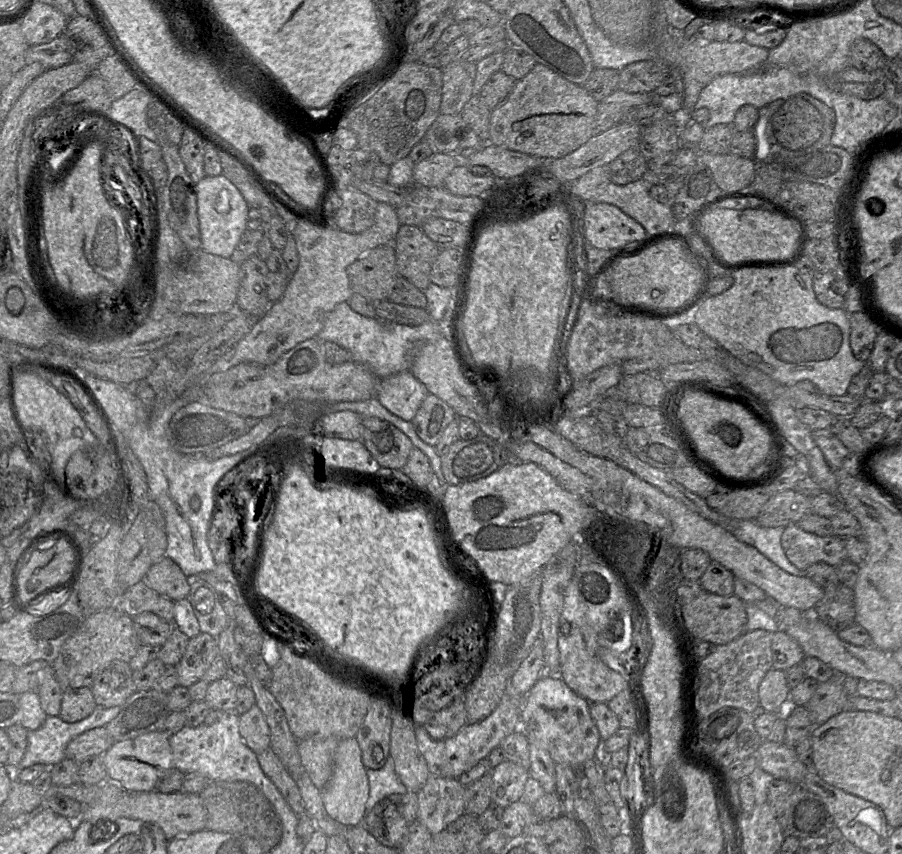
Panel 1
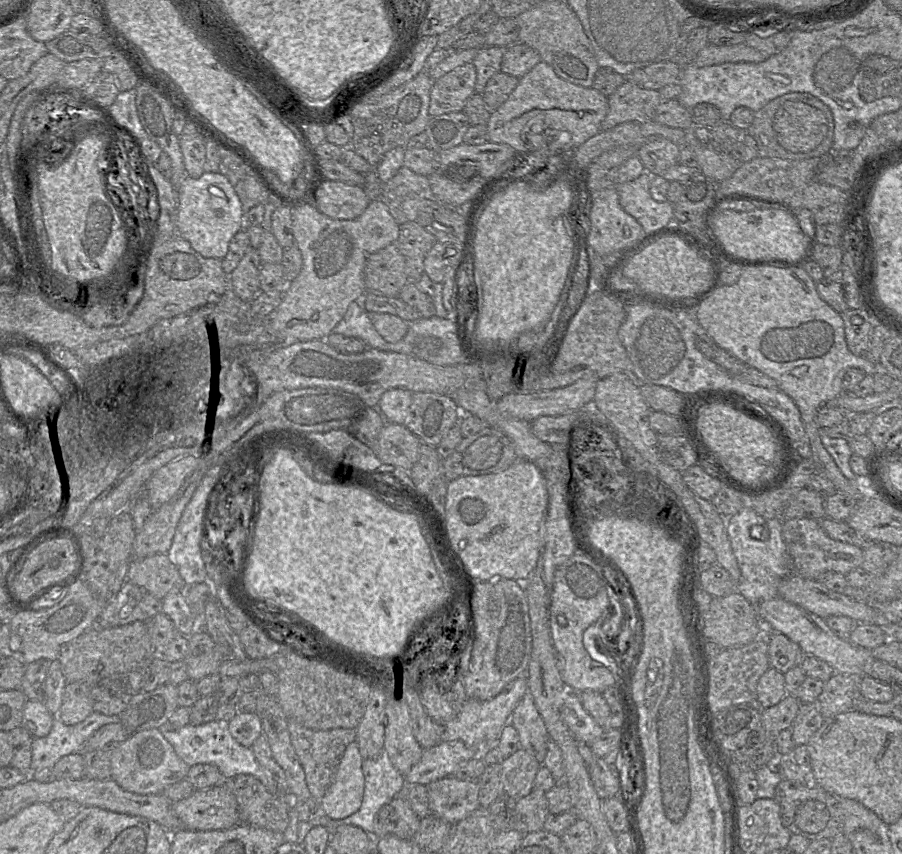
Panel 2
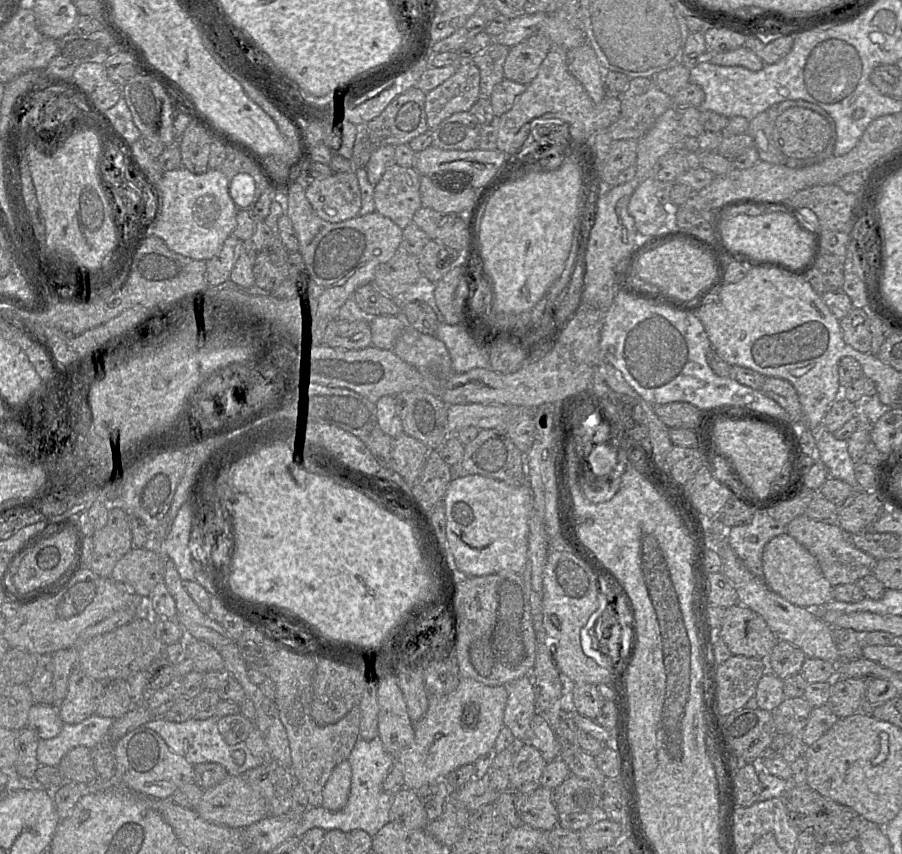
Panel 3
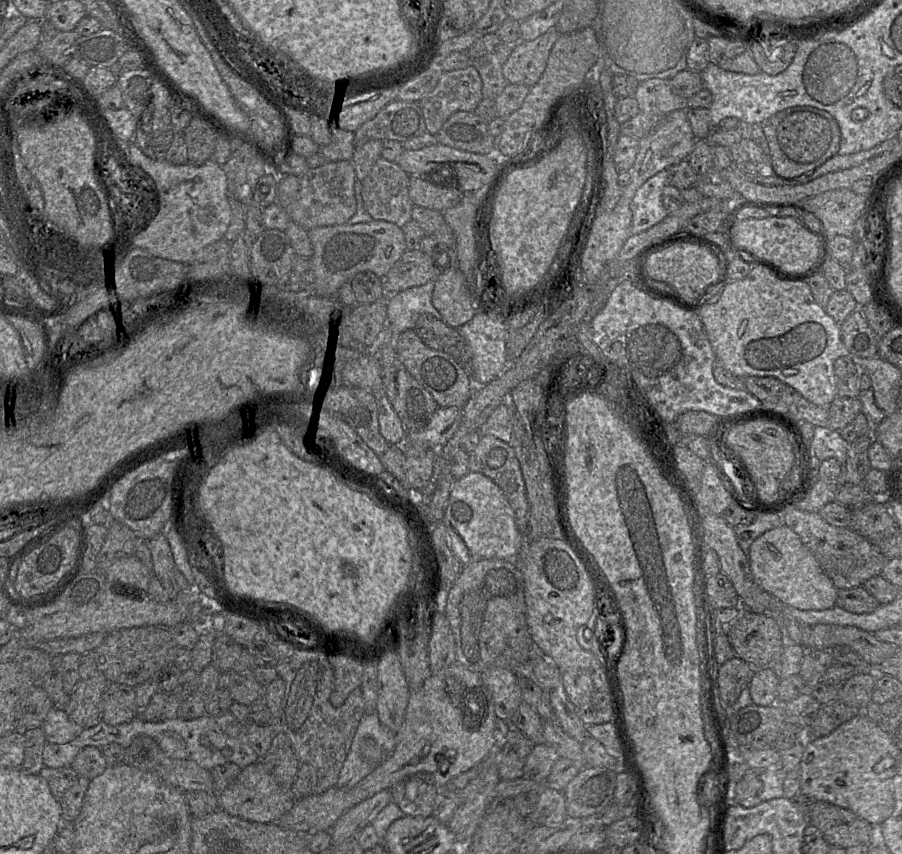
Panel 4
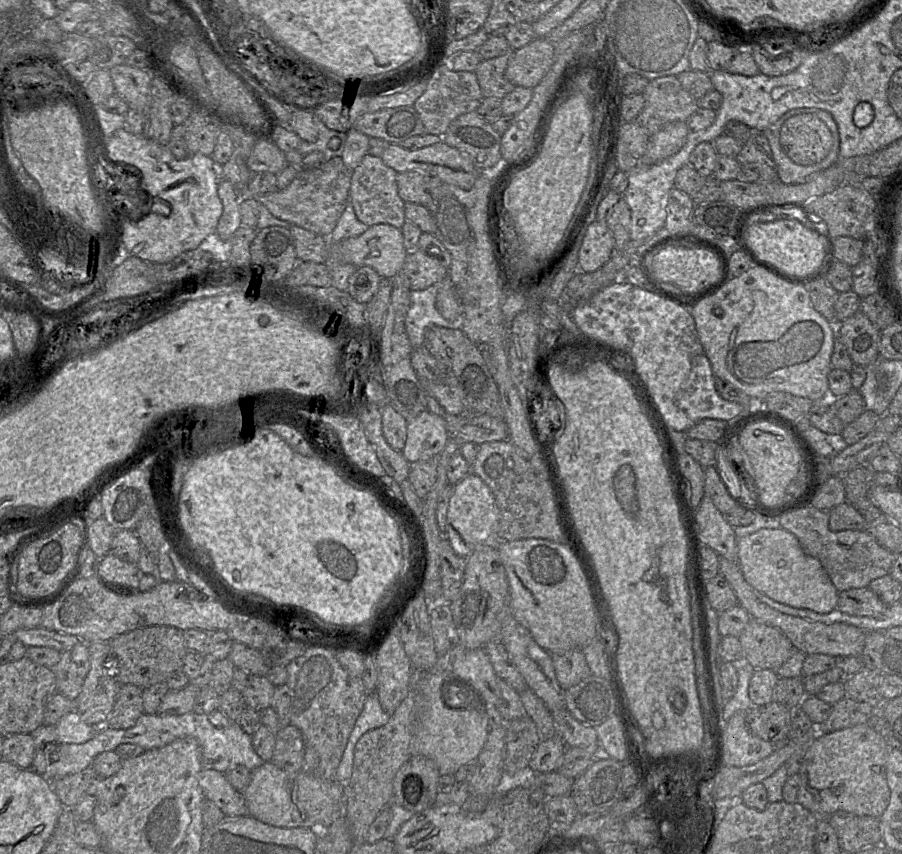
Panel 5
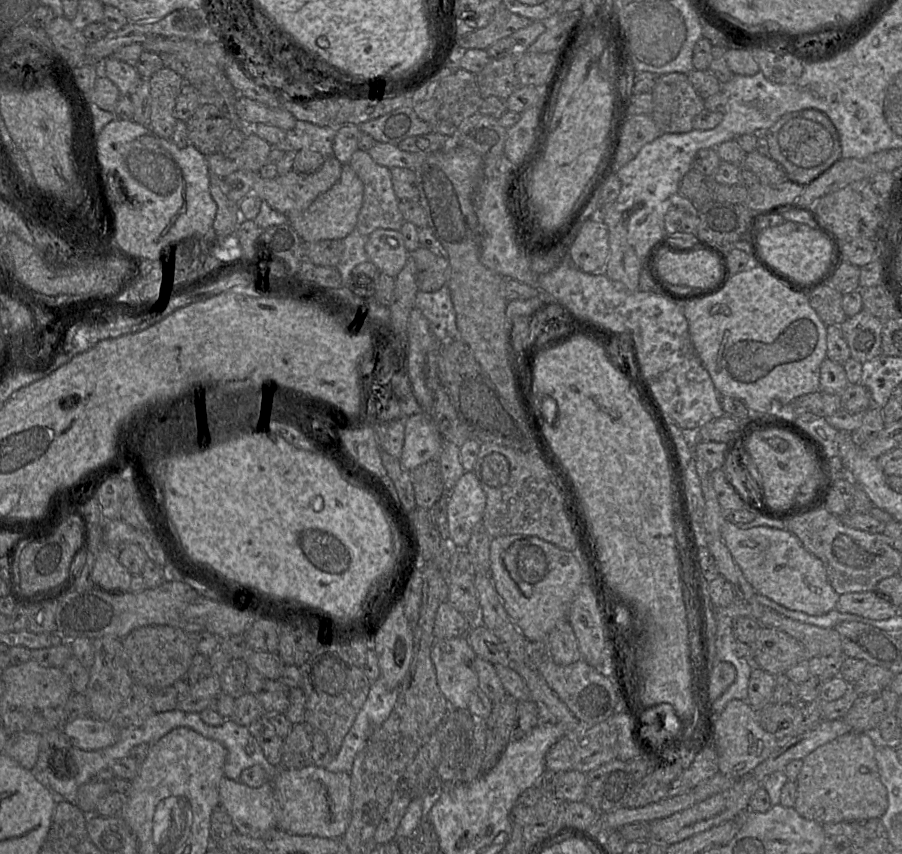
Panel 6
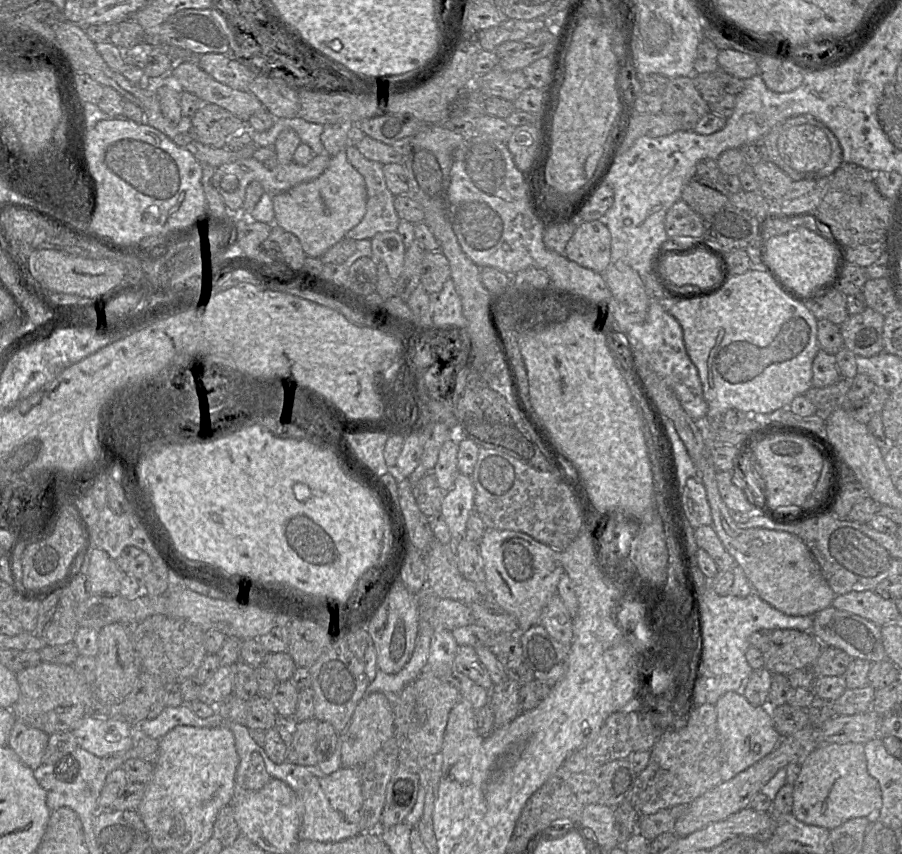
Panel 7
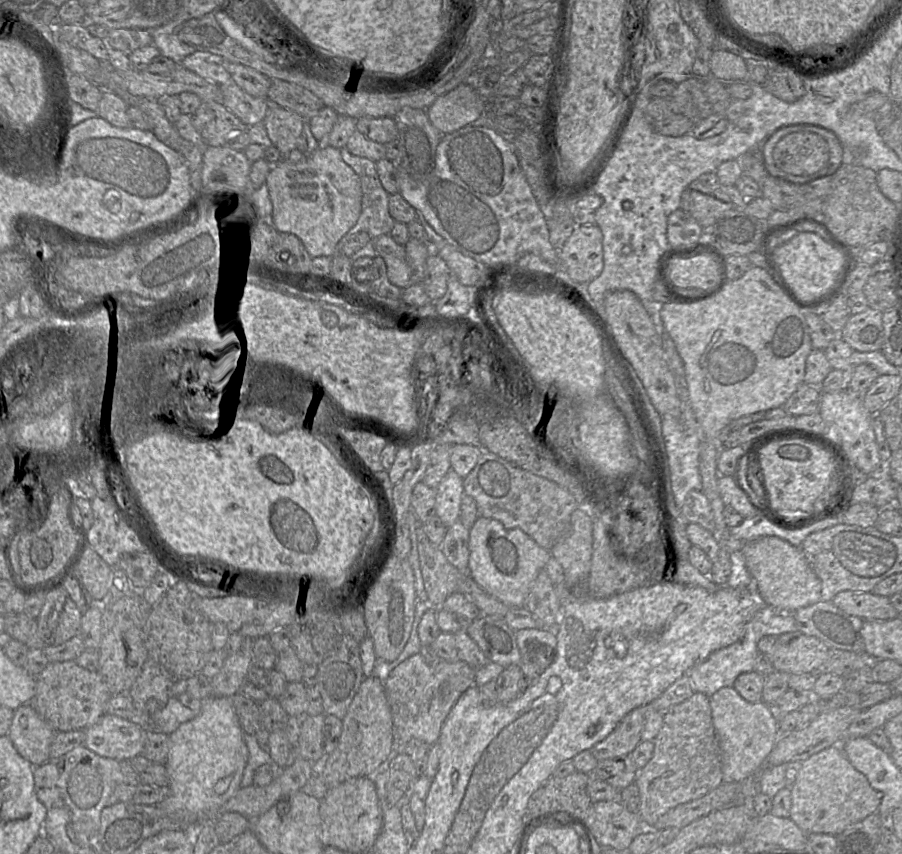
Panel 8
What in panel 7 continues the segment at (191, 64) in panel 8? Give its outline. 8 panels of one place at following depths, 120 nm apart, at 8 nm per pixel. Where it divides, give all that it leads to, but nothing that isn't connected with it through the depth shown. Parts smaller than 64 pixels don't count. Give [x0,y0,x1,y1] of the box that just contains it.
[196,48,257,91]

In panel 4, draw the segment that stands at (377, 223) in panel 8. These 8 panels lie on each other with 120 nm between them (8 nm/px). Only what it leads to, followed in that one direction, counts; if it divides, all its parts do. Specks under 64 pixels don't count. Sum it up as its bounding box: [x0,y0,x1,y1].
[362,157,412,227]

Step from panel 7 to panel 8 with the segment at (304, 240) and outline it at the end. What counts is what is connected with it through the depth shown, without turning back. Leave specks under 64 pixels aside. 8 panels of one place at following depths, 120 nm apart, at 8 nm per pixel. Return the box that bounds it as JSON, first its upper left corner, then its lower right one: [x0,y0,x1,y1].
[265,145,361,258]

